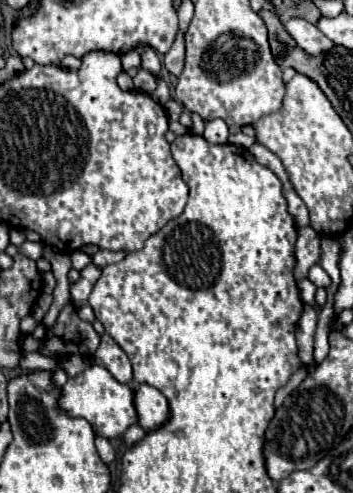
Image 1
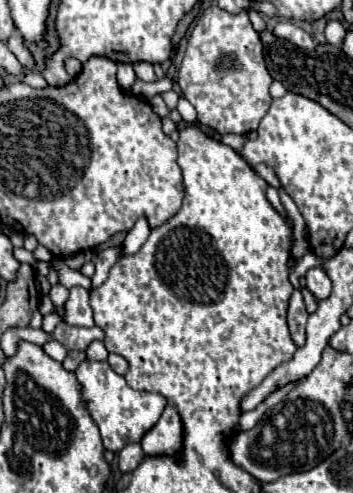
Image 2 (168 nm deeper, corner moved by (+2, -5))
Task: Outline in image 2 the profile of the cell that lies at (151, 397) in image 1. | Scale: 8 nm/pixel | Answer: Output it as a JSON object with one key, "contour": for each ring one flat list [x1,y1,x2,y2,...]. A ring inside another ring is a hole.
{"contour":[[167,404,157,424,141,438,143,454,147,456,177,454,181,450,181,432,183,426,179,414,171,404]]}

